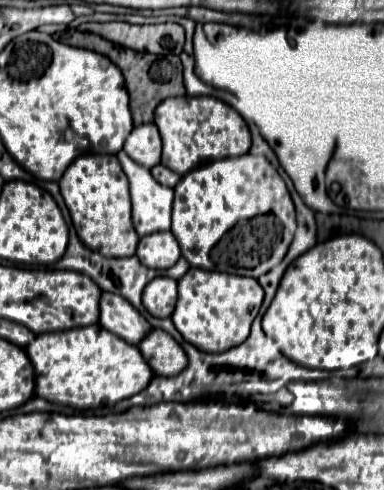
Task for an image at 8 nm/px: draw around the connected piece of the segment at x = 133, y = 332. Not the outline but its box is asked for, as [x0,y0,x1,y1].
[99,292,151,344]

